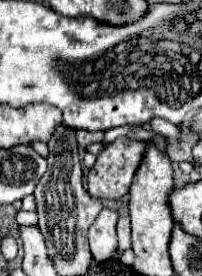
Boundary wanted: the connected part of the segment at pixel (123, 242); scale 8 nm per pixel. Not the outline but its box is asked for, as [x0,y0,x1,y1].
[113,208,131,260]

